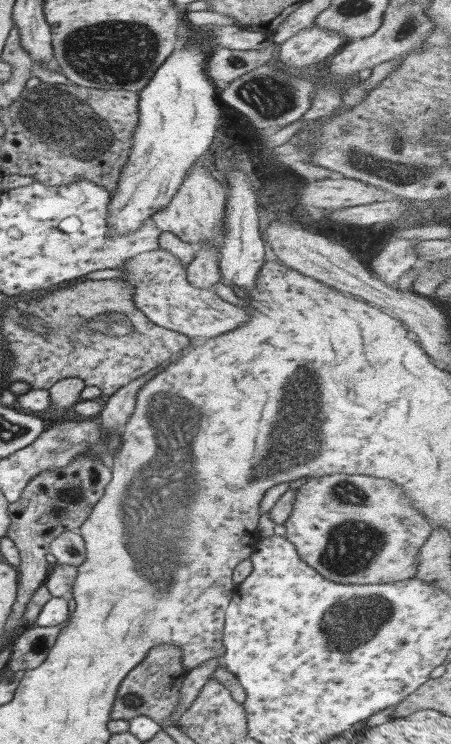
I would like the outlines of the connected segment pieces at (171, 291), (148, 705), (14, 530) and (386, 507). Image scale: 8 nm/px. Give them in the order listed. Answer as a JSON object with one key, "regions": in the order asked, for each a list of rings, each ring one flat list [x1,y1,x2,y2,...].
{"regions":[[[158,249,140,253,117,268,122,271,126,284,134,286,134,304,142,310,158,326,203,339,218,336,222,332,234,330,242,320,246,320,246,312,242,308,224,301,214,290,194,287,187,278,187,268,169,251]],[[164,643,153,646,147,658,134,666,118,686,110,712,111,720,129,721,136,716,148,716,158,724,166,722,180,704,180,687,186,673,182,665,182,649,178,645]],[[80,453,68,465,58,469,46,469,26,486,16,503,7,509,10,527,6,536,17,547,20,555,18,572,18,592,12,615,6,623,6,637,20,625,26,604,32,599,34,591,41,588,51,566,46,561,51,543,64,532,78,533,82,523,89,518,92,508,103,498,106,486,112,478,111,469,102,463,100,457,90,453]],[[334,474,316,478,312,477,308,481,302,481,301,486,297,490,297,500,295,501,292,513,283,525,286,527,285,538,295,545,300,558,328,580,340,584,395,583,416,576,418,555,424,547,426,540,429,540,430,534,432,534,434,529,434,526,420,512,420,510,415,508,413,502,403,494,403,490,390,480,358,474]]]}

